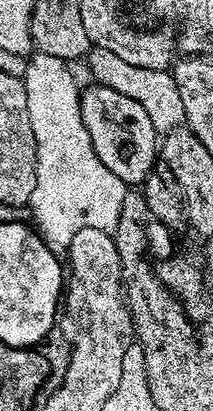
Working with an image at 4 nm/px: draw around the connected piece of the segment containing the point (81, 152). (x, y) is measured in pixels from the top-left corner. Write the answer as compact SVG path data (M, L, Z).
M36 51L27 58L28 66L22 78L26 87L26 111L30 111L30 127L34 127L36 140L36 186L32 192L30 210L40 220L44 242L49 247L67 247L82 231L82 227L98 227L98 231L112 233L118 223L118 215L122 215L124 197L130 191L110 167L98 159L94 147L90 143L90 135L82 123L80 110L81 86L76 86L76 77L71 73L69 62L58 59L54 55Z

